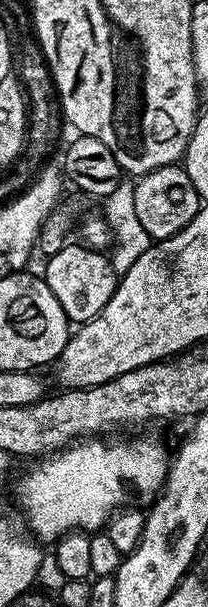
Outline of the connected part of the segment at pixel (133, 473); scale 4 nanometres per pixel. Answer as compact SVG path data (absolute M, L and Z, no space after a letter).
M136 437L133 441L112 441L107 445L104 439L84 439L73 443L67 449L61 449L51 455L45 455L24 473L16 497L20 500L23 520L28 520L27 528L33 538L41 542L55 542L69 531L100 531L107 526L109 517L121 508L128 497L128 485L137 489L148 499L155 498L164 486L170 464L169 450L164 450L160 441L152 437Z

